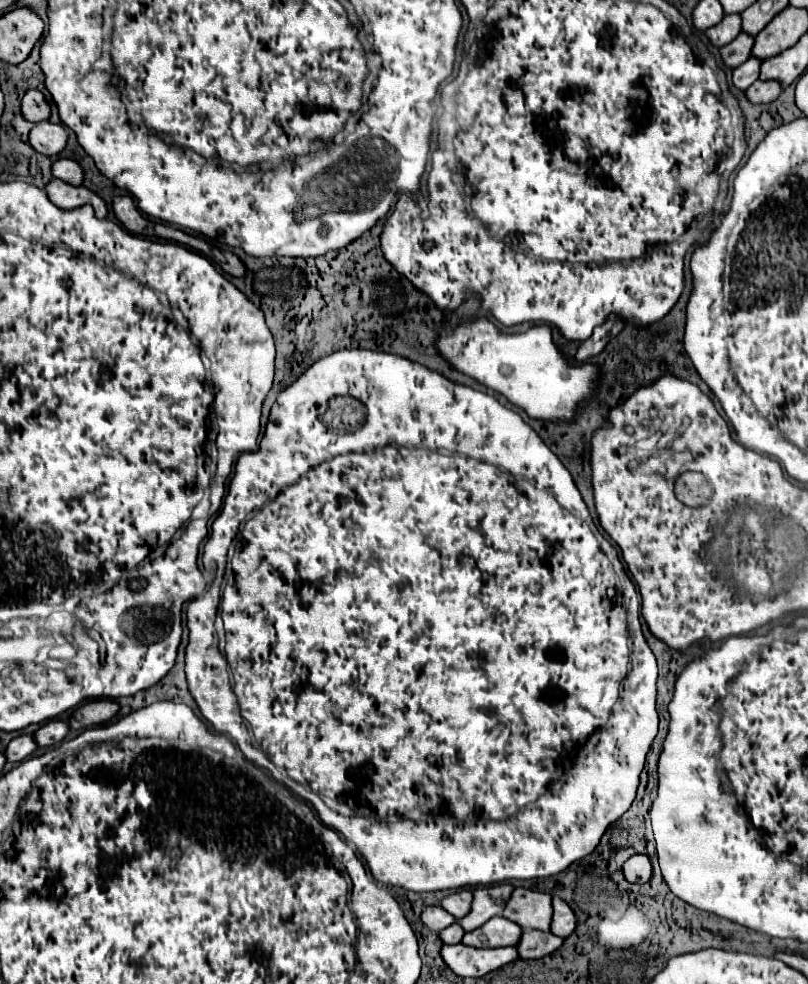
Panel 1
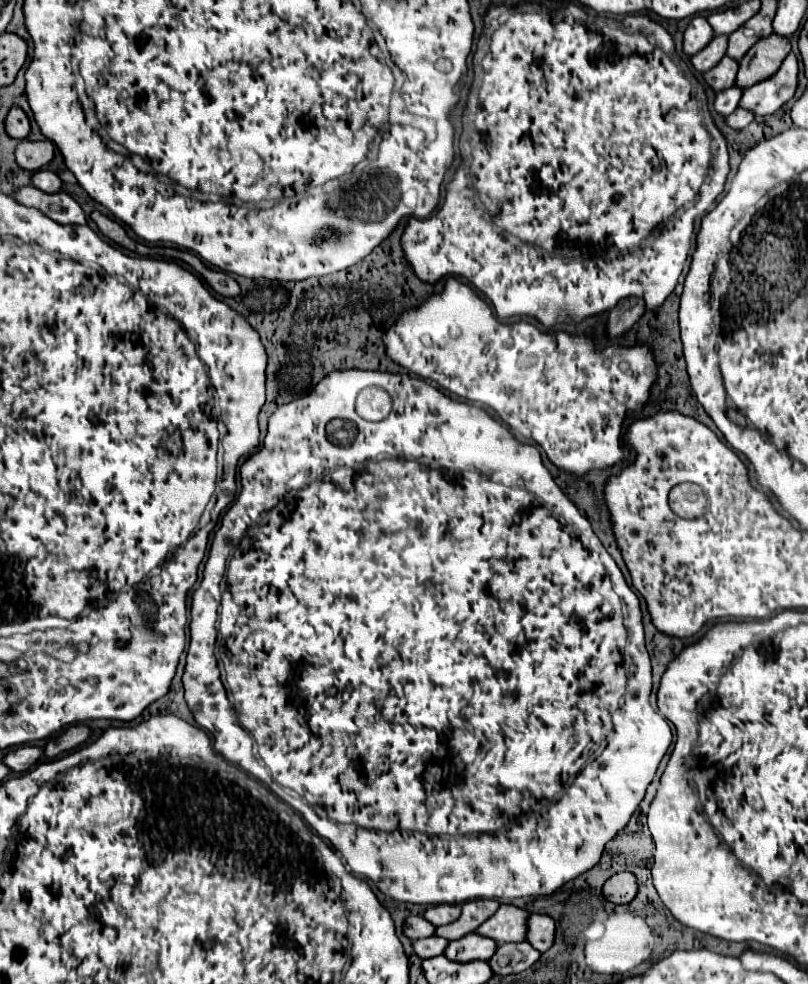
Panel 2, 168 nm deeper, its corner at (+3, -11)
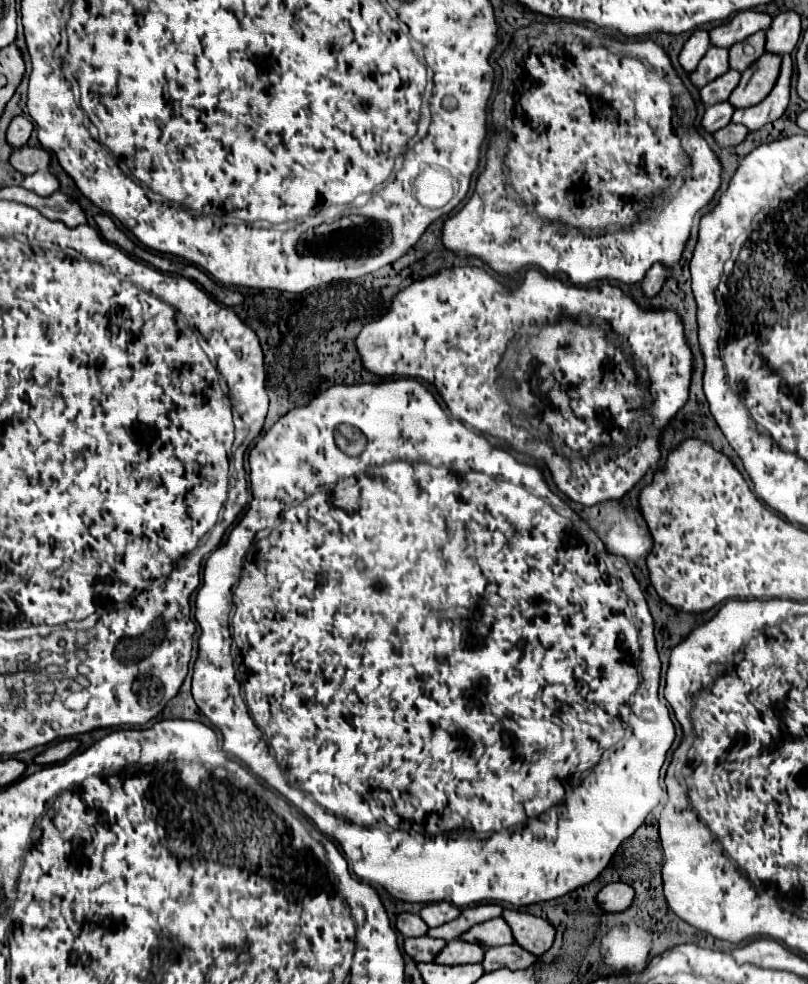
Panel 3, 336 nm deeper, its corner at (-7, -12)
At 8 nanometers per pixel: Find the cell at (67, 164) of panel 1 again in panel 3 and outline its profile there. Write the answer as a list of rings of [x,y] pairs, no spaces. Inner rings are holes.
[[[38,171],[34,175],[28,175],[24,181],[22,181],[22,187],[38,193],[38,195],[52,195],[60,189],[60,181],[48,173],[48,171]]]

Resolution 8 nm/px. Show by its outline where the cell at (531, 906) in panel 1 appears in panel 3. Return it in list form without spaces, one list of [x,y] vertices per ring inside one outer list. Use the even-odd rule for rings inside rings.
[[[496,917],[496,919],[484,921],[480,925],[474,925],[460,939],[466,939],[470,943],[480,943],[482,947],[498,947],[498,945],[510,945],[510,943],[514,943],[512,929],[504,921],[504,917]]]

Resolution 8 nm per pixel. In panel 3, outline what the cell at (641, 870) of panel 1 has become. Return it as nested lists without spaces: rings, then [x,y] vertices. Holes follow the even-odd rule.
[[[610,883],[596,895],[596,901],[604,911],[626,911],[634,901],[634,889],[626,883]]]

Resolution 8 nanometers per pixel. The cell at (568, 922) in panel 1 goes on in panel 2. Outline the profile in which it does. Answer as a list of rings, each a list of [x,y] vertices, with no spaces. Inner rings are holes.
[[[530,914],[528,916],[528,930],[526,940],[538,950],[546,952],[554,944],[554,920],[544,914]]]

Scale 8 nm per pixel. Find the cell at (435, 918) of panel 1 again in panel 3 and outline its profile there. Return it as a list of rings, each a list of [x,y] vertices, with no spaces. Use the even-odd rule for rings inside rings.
[[[400,913],[396,919],[396,929],[400,929],[400,933],[404,937],[422,937],[422,935],[428,935],[430,927],[424,923],[424,919],[420,915]]]

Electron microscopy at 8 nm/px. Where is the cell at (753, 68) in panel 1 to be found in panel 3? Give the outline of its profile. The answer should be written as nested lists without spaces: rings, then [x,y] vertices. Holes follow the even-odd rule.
[[[728,101],[716,103],[716,105],[712,105],[712,107],[706,109],[704,119],[702,119],[702,127],[704,127],[706,131],[714,133],[714,131],[718,131],[718,129],[722,129],[722,127],[726,127],[726,125],[730,123],[734,111],[736,111],[736,109],[734,109]]]

